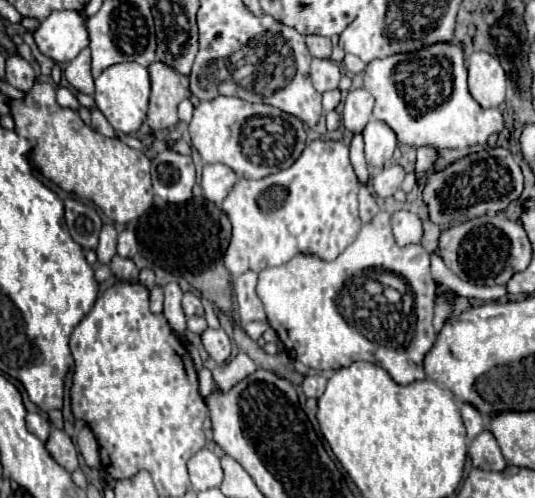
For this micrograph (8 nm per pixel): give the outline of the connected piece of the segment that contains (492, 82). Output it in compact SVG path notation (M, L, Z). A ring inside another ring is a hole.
M473 53L469 57L469 93L483 107L497 107L505 99L507 77L503 67L489 53Z

